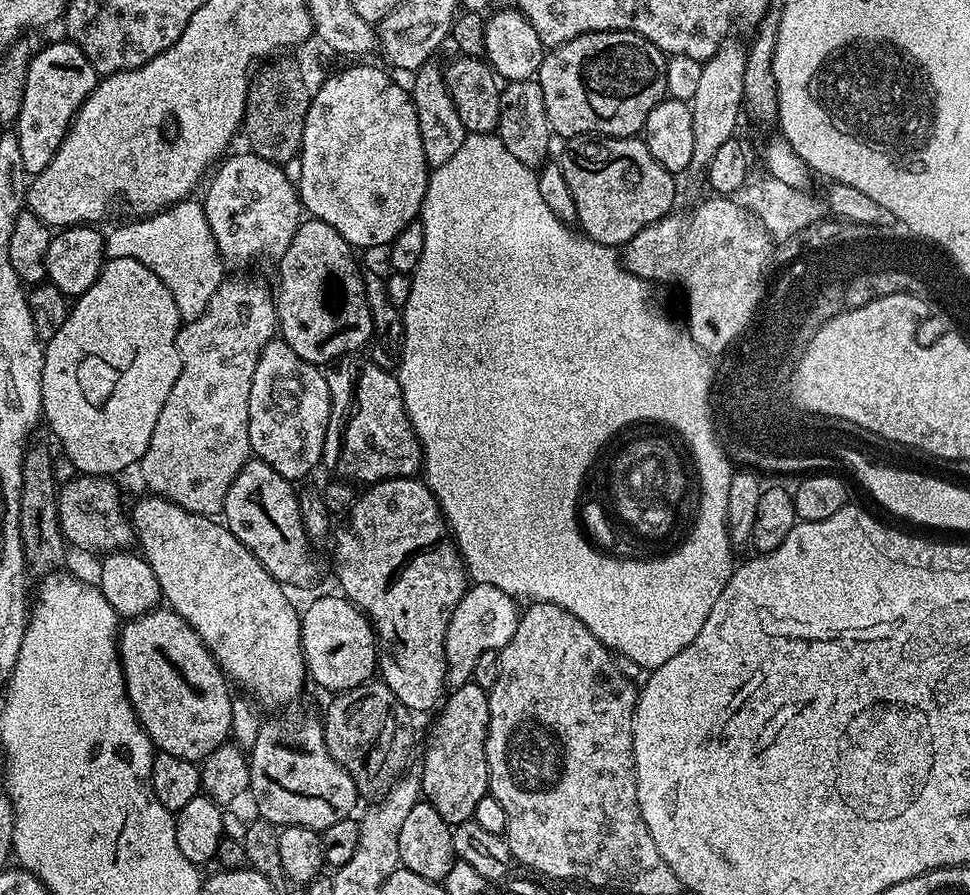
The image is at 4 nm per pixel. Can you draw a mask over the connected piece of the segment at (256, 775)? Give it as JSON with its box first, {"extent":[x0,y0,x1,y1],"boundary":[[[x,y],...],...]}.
{"extent":[248,714,358,830],"boundary":[[[276,714],[273,720],[265,719],[258,730],[258,742],[254,742],[254,746],[250,749],[248,758],[248,769],[250,770],[250,782],[248,783],[250,789],[250,797],[256,803],[256,808],[261,817],[269,820],[270,823],[277,826],[306,826],[307,828],[315,828],[323,830],[334,826],[334,822],[342,822],[349,819],[353,815],[352,811],[356,808],[356,800],[358,801],[358,793],[356,791],[356,783],[354,778],[350,778],[350,774],[334,760],[330,754],[330,750],[326,746],[326,738],[324,737],[324,725],[321,717],[317,716],[284,716],[288,714]]]}

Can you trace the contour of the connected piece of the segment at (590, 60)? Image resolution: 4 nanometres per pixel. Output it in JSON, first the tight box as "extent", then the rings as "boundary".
{"extent":[538,32,669,138],"boundary":[[[583,32],[578,38],[574,38],[565,44],[559,44],[557,48],[551,49],[545,55],[540,64],[538,79],[542,86],[542,102],[546,102],[546,118],[548,125],[557,137],[571,138],[574,136],[591,136],[595,134],[600,138],[611,138],[614,136],[636,136],[643,133],[646,118],[650,118],[650,110],[658,106],[658,102],[668,96],[666,90],[666,66],[669,57],[654,42],[642,38],[637,32]]]}

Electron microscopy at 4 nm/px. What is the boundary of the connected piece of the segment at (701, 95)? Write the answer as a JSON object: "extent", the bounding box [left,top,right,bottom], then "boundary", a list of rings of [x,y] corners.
{"extent":[690,38,748,170],"boundary":[[[729,38],[724,41],[722,47],[710,57],[710,59],[703,61],[702,63],[702,75],[698,91],[694,93],[694,98],[690,102],[692,105],[692,117],[694,118],[694,158],[692,159],[692,168],[698,170],[707,169],[709,162],[714,158],[714,154],[718,154],[718,149],[723,146],[726,142],[730,142],[736,135],[736,127],[740,124],[740,112],[742,116],[742,109],[744,108],[744,87],[742,81],[746,74],[746,58],[748,57],[748,49],[745,41],[735,40],[735,38]]]}

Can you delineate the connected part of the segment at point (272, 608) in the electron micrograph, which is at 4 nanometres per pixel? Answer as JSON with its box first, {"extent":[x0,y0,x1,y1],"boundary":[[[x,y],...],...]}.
{"extent":[130,494,308,710],"boundary":[[[144,494],[144,497],[141,498],[140,501],[137,502],[136,505],[131,505],[130,508],[130,519],[132,521],[132,530],[135,536],[135,539],[138,541],[138,548],[140,544],[139,551],[142,553],[145,560],[147,560],[148,565],[150,566],[150,570],[154,570],[154,578],[158,578],[158,586],[160,587],[160,595],[163,597],[163,599],[166,601],[167,607],[171,608],[172,611],[177,612],[179,616],[182,618],[186,618],[186,622],[190,622],[190,626],[192,629],[195,630],[195,632],[198,634],[198,638],[202,638],[202,642],[208,649],[210,650],[210,654],[213,656],[213,658],[218,662],[218,666],[220,669],[224,672],[225,676],[228,677],[229,681],[233,685],[241,684],[242,687],[245,688],[247,695],[251,697],[251,699],[255,700],[257,705],[261,709],[267,710],[267,708],[276,708],[272,710],[284,710],[287,708],[284,708],[287,706],[288,703],[291,702],[291,700],[296,700],[300,696],[300,691],[304,688],[304,680],[306,684],[306,677],[308,676],[308,667],[304,664],[304,651],[302,650],[302,634],[300,633],[300,617],[301,613],[298,611],[296,612],[296,608],[294,605],[291,604],[290,601],[288,601],[288,596],[286,593],[285,585],[281,584],[279,580],[276,580],[271,574],[266,570],[266,566],[262,566],[262,562],[258,562],[258,558],[254,558],[254,554],[252,553],[249,548],[246,546],[242,546],[242,542],[238,542],[238,538],[234,538],[234,534],[232,531],[229,530],[228,527],[226,527],[219,519],[213,518],[211,516],[199,516],[198,514],[194,514],[193,512],[188,512],[186,509],[184,509],[182,506],[178,506],[174,502],[170,502],[169,500],[163,500],[161,496],[155,495],[155,494]]]}

